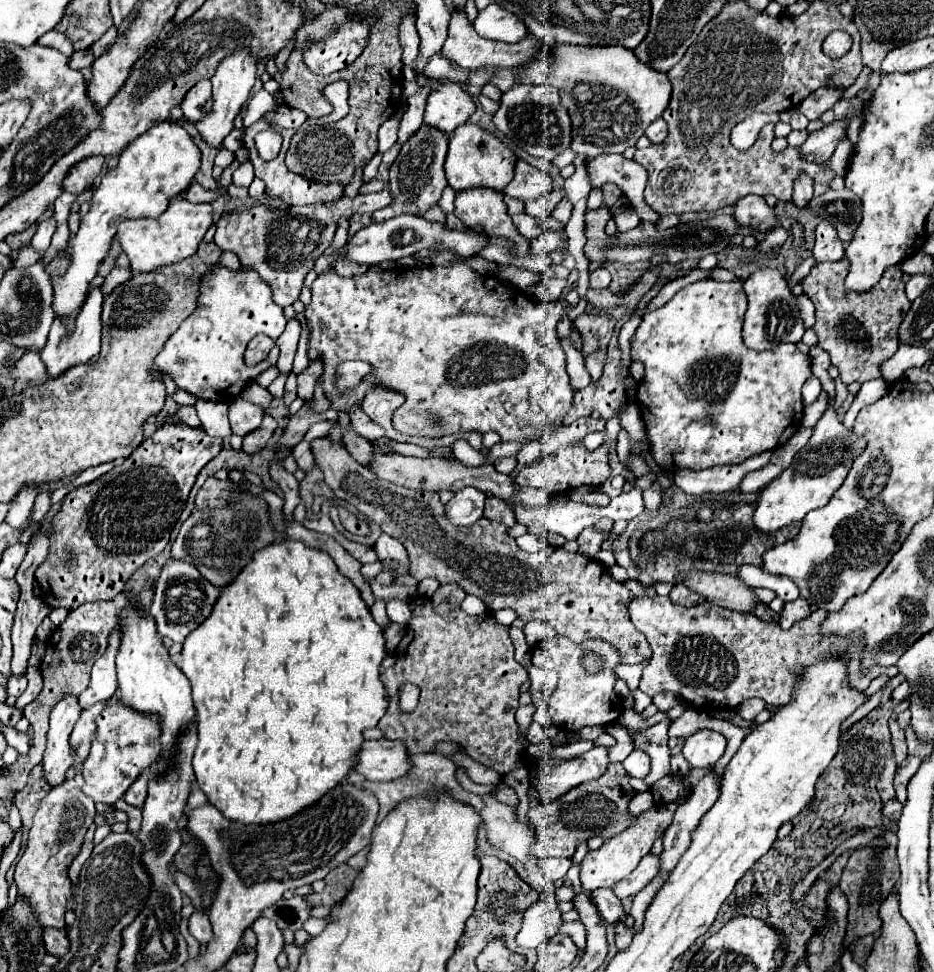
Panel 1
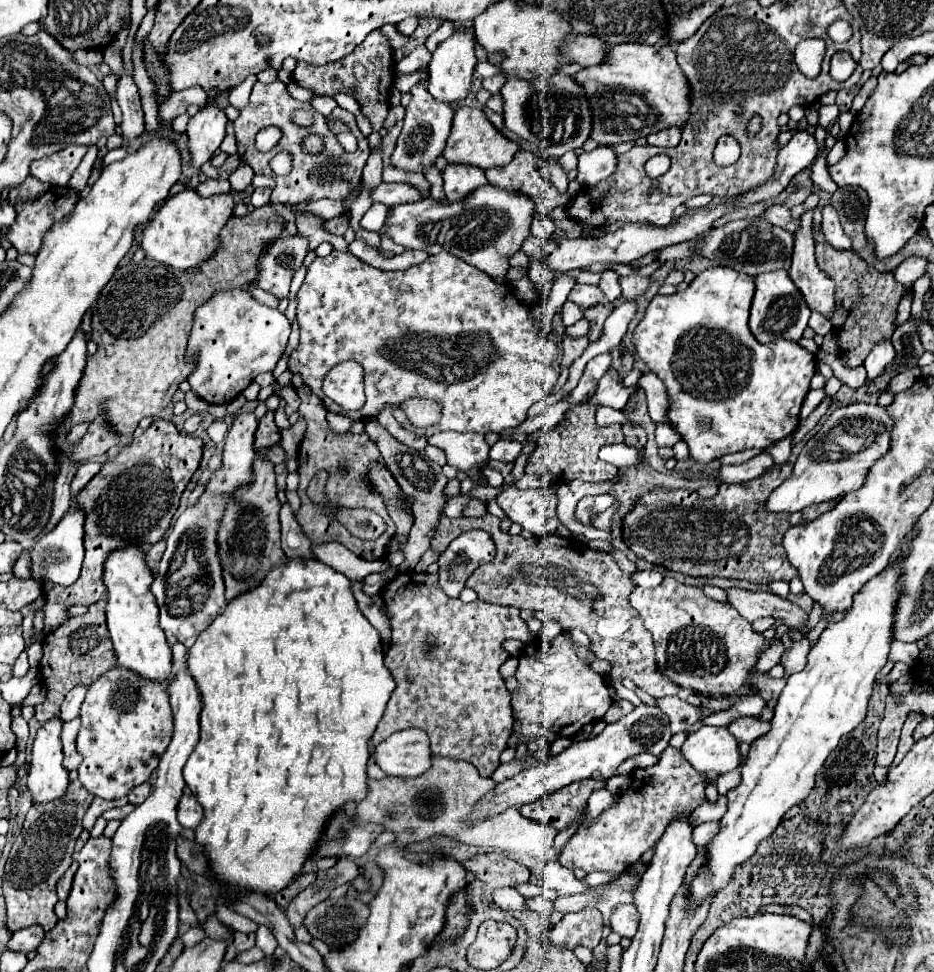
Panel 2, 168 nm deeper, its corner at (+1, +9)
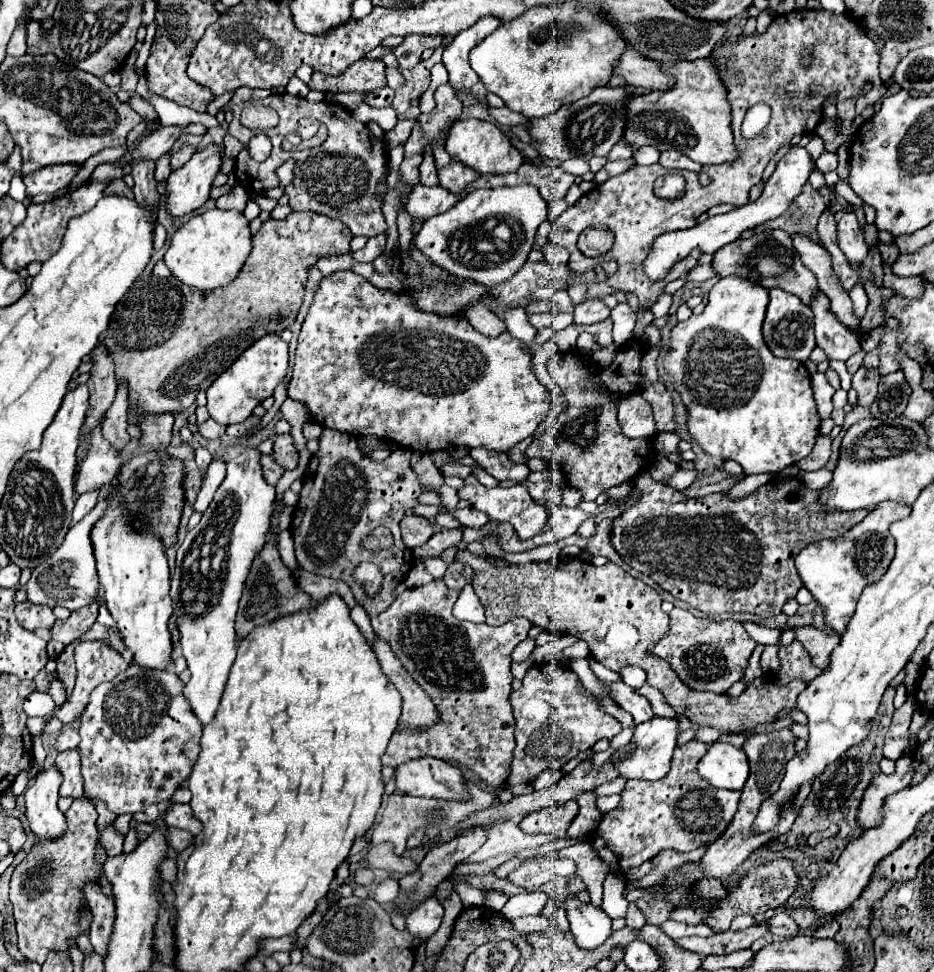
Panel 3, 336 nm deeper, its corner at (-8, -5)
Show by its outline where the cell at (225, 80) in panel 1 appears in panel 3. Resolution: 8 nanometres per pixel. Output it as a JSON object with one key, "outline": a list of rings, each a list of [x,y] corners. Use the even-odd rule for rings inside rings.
{"outline":[[[209,144],[205,150],[195,152],[183,168],[171,172],[165,184],[165,208],[171,218],[191,214],[209,200],[211,182],[219,172],[221,158],[223,152]]]}

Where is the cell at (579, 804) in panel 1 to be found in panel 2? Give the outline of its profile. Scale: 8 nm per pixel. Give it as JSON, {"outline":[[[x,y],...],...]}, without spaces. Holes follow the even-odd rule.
{"outline":[[[586,778],[582,782],[574,782],[574,786],[566,786],[566,790],[548,794],[538,802],[524,804],[520,808],[520,814],[562,832],[580,818],[590,794],[602,788],[606,788],[606,780]]]}

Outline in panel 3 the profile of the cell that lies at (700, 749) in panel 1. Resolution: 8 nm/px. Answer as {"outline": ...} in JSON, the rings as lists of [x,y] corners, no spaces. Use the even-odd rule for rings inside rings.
{"outline":[[[717,742],[699,760],[699,774],[715,788],[741,790],[749,776],[749,762],[741,748]]]}

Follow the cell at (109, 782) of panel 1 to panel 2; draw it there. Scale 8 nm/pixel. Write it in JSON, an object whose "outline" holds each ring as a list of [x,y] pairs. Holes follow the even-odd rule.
{"outline":[[[112,668],[92,682],[80,710],[82,726],[76,738],[76,748],[82,754],[78,780],[88,792],[116,800],[150,778],[172,738],[172,710],[166,688],[164,682],[142,682],[130,670],[120,668]]]}

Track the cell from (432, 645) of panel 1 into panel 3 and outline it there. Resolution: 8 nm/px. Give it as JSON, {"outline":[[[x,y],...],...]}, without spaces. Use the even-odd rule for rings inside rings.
{"outline":[[[433,580],[419,588],[407,588],[397,596],[397,600],[383,614],[371,618],[375,634],[391,646],[391,650],[395,652],[403,668],[427,692],[427,696],[433,700],[433,704],[439,708],[441,714],[441,722],[435,724],[435,730],[427,730],[423,734],[415,734],[415,732],[393,734],[387,752],[383,754],[381,760],[383,766],[397,768],[407,760],[415,760],[423,756],[443,758],[475,770],[487,786],[499,788],[505,784],[509,776],[511,754],[515,748],[515,740],[513,740],[515,718],[507,700],[511,694],[511,680],[513,680],[509,670],[511,652],[521,640],[527,638],[531,622],[525,620],[523,616],[515,616],[503,626],[461,622],[451,616],[451,608],[455,600],[457,600],[455,590],[449,590],[443,580]]]}

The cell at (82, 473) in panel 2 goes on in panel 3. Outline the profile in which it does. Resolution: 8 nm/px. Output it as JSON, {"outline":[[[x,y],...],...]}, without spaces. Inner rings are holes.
{"outline":[[[89,492],[89,494],[81,494],[81,496],[77,496],[77,500],[75,500],[75,508],[73,508],[73,522],[79,522],[85,514],[89,514],[89,512],[95,508],[97,498],[99,498],[97,492]]]}

